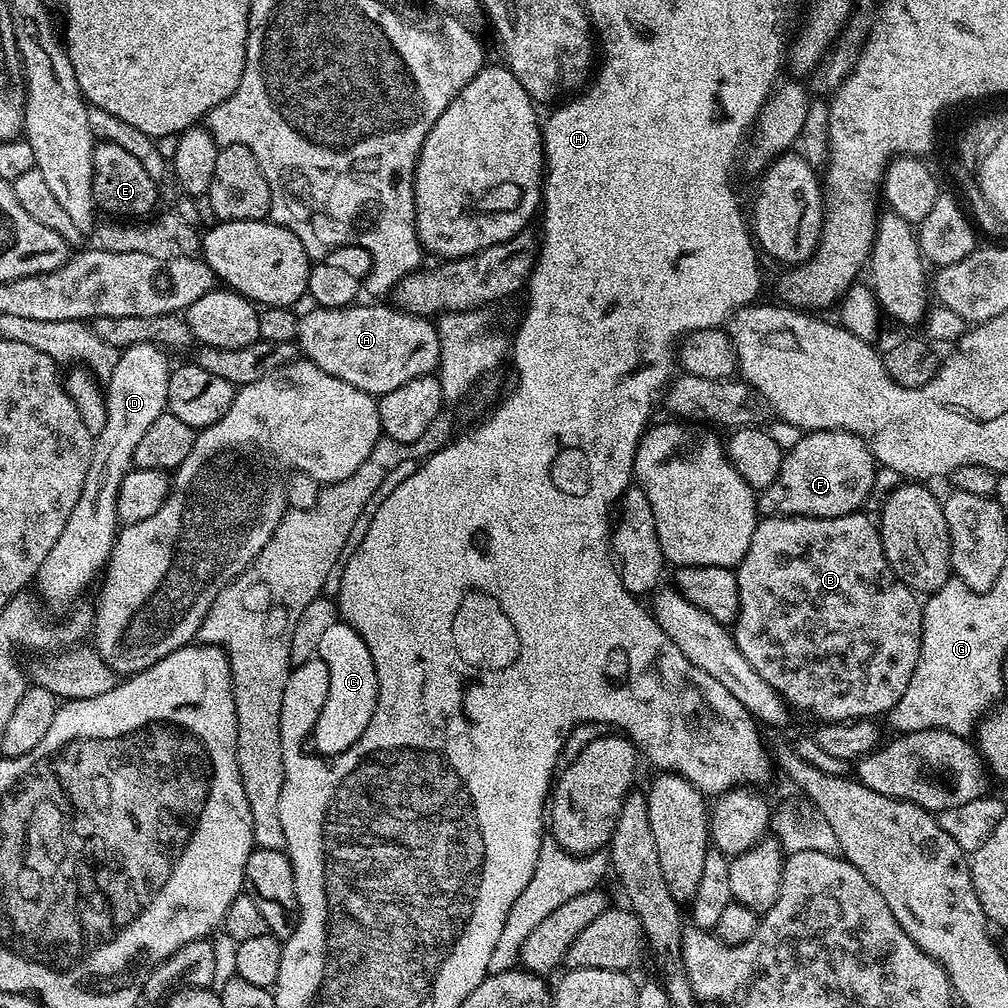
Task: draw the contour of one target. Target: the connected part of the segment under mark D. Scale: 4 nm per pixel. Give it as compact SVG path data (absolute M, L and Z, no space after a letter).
M135 344L134 346L130 346L129 348L123 349L123 351L120 352L120 357L118 358L118 366L114 366L114 374L110 374L110 378L108 379L108 381L106 381L106 391L104 394L104 405L106 406L106 426L102 426L102 430L95 437L94 443L92 445L92 457L90 458L90 470L86 470L86 482L82 482L82 495L80 495L80 497L78 498L78 506L74 506L74 510L70 510L70 519L68 519L66 521L66 526L62 530L62 535L58 537L58 542L54 542L54 550L50 550L50 554L46 554L46 562L42 562L42 566L38 570L38 574L36 575L36 579L34 581L34 588L37 588L37 590L35 589L35 591L38 593L39 599L41 601L43 601L43 603L45 605L48 605L48 604L72 604L72 603L73 603L72 605L75 605L77 603L77 601L75 602L75 600L78 599L79 596L83 594L84 587L86 587L87 584L90 583L91 580L95 578L95 576L97 579L98 573L108 563L108 555L110 555L110 553L112 553L112 544L116 540L116 533L118 531L118 521L116 519L116 503L118 502L118 486L122 486L122 478L133 467L132 459L134 458L134 450L138 447L138 442L140 441L140 439L146 435L146 429L148 429L149 426L151 426L151 424L153 424L153 422L156 421L157 418L159 416L161 416L161 414L163 414L164 411L168 407L168 373L170 371L170 363L168 364L168 360L166 357L164 357L164 355L166 355L165 349L163 347L157 346L155 344Z

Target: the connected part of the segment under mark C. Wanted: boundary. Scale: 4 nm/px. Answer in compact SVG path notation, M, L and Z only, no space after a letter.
M336 621L325 631L316 653L317 659L327 666L330 686L327 687L327 700L323 703L310 738L312 746L315 746L313 749L319 755L331 758L344 753L365 733L377 709L380 683L369 647L362 641L361 635L344 621Z

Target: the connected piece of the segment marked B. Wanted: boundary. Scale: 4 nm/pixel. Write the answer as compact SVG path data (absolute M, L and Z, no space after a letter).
M863 511L851 512L845 516L822 518L821 516L766 516L756 521L754 538L750 538L750 550L746 558L737 564L734 571L738 582L740 609L734 621L734 635L738 650L746 654L746 662L754 666L779 696L789 705L797 704L808 712L813 712L820 722L851 722L865 718L880 718L892 711L892 707L906 694L914 666L918 662L920 643L922 642L922 604L917 593L907 588L894 574L882 550L882 538L877 521L864 516Z

